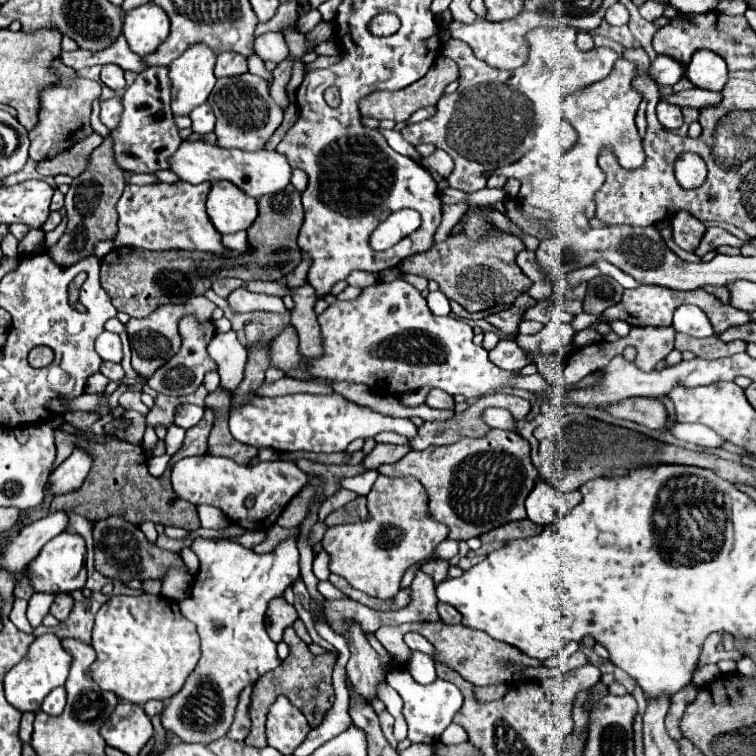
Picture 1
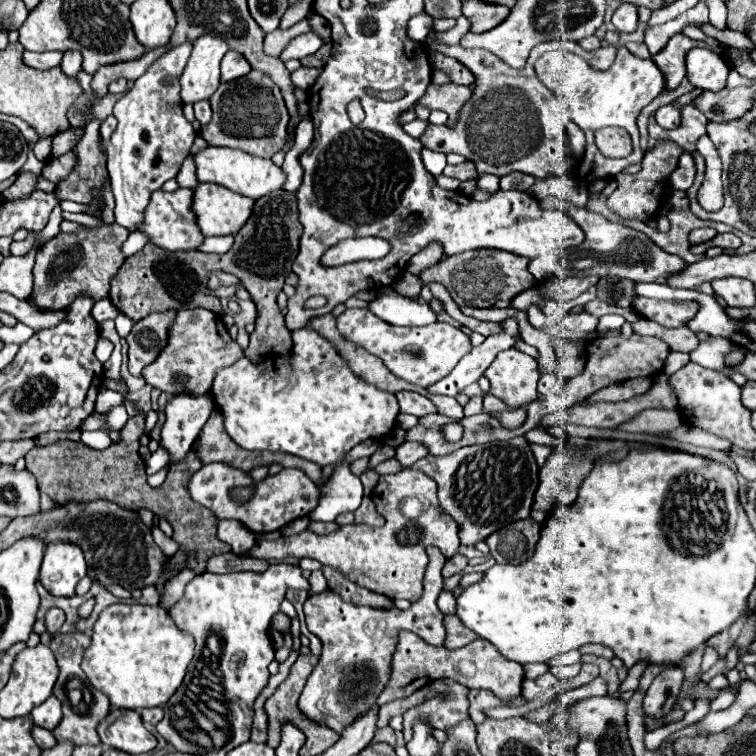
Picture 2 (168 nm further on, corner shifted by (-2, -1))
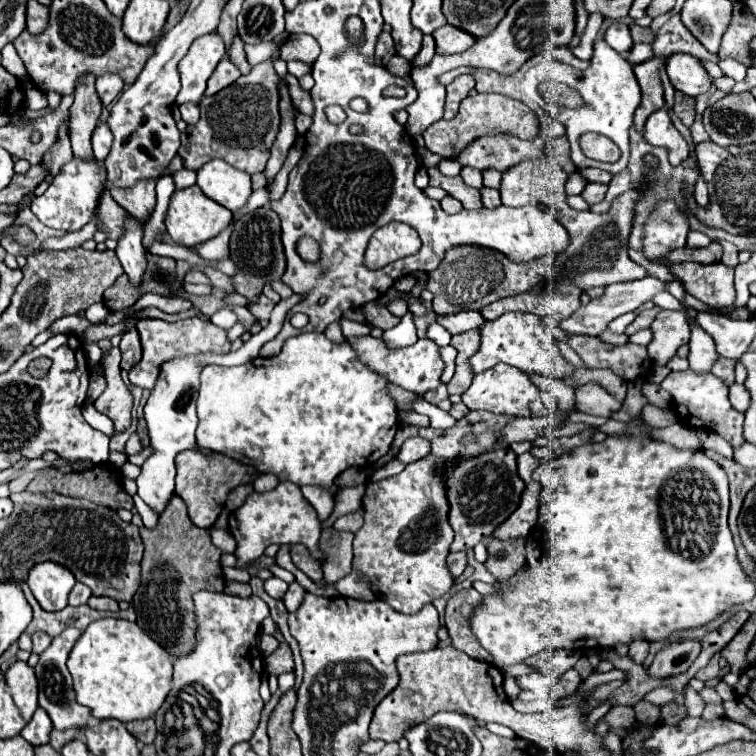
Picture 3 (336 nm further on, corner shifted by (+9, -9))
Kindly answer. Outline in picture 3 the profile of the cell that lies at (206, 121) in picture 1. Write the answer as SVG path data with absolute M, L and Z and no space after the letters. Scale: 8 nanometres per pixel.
M183 104L183 106L179 106L179 110L181 110L181 118L189 126L197 124L197 120L199 120L199 108L197 108L197 104Z

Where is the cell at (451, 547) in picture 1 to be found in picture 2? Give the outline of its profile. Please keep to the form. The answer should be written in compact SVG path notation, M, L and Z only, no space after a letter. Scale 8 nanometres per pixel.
M428 548L428 556L430 564L424 576L424 594L408 610L398 610L396 606L388 610L356 606L352 602L344 602L332 590L312 594L304 602L306 626L322 642L320 662L310 674L298 700L298 708L308 720L324 724L340 736L340 728L344 728L348 720L356 720L360 712L368 712L368 708L376 704L380 692L384 690L384 684L388 684L390 680L390 664L400 630L410 630L432 646L444 646L444 614L436 606L436 600L444 586L440 572L446 558L436 548Z

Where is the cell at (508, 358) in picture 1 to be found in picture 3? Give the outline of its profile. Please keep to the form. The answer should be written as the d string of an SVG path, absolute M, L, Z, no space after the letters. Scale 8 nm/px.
M495 364L493 368L477 374L473 384L463 394L463 402L469 410L489 410L495 414L513 414L513 416L529 416L529 402L539 396L539 390L527 374L509 364Z

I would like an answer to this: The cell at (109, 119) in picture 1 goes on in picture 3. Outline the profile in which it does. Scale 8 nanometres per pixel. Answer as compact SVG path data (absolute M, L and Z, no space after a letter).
M99 124L93 132L93 152L95 152L97 160L105 160L109 148L111 148L111 142L113 142L113 134L109 132L109 126Z

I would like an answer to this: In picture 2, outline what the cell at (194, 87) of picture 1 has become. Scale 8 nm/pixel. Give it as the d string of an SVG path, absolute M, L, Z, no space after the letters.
M204 34L194 40L192 56L180 78L182 102L194 104L208 100L220 84L220 60L228 52L228 44L220 36Z

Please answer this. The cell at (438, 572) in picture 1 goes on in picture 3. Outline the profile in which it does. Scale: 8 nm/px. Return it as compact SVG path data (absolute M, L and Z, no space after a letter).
M451 552L447 556L447 568L449 568L449 572L451 572L453 578L457 578L465 570L465 566L467 566L465 552Z

